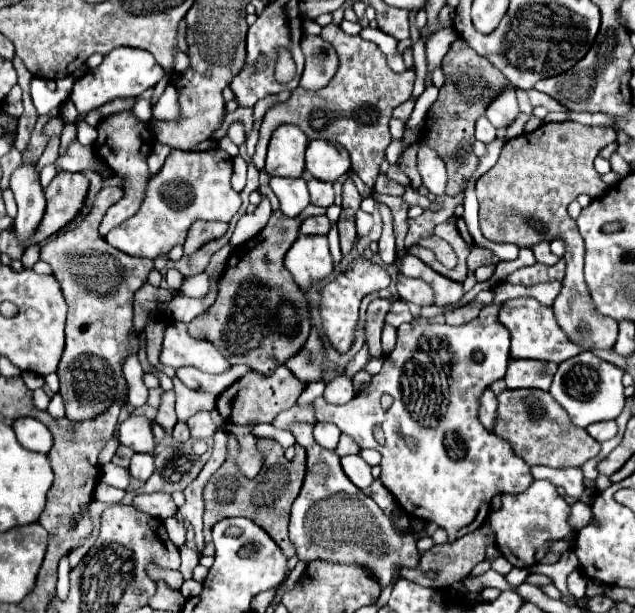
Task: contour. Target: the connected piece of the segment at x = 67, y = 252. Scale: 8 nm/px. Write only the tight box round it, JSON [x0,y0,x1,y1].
[41,185,153,421]

